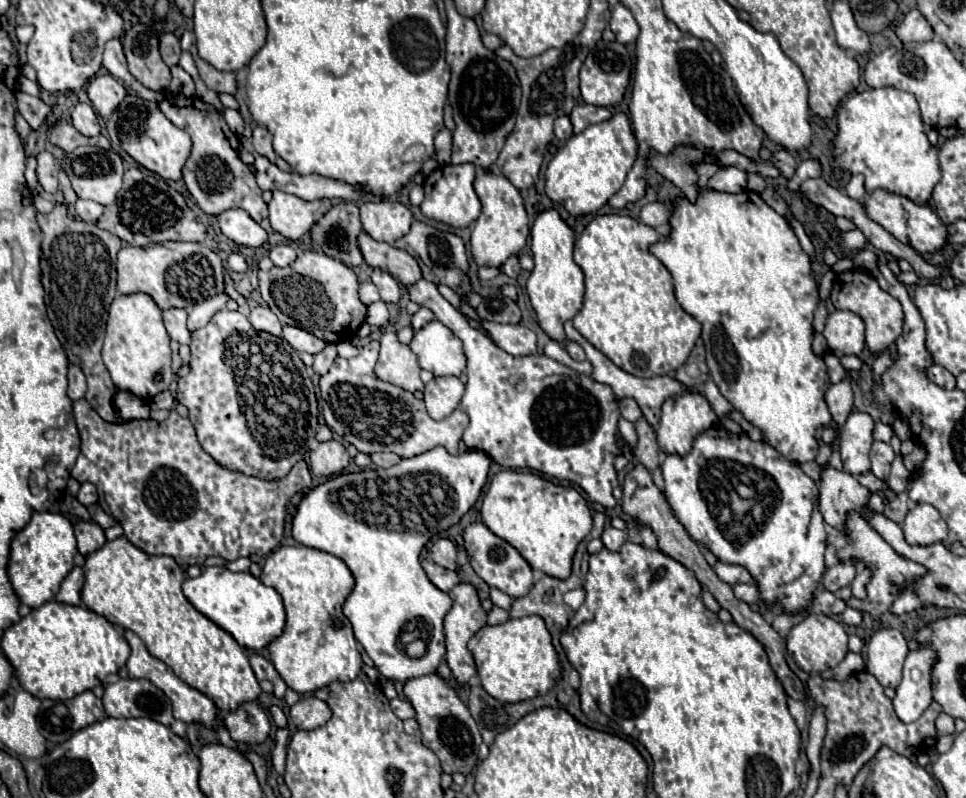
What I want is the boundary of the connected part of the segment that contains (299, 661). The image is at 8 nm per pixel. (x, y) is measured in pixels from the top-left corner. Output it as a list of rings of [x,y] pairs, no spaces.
[[[302,544],[300,546],[280,546],[266,558],[260,580],[266,586],[272,586],[282,596],[284,608],[286,608],[284,634],[278,636],[268,646],[270,660],[276,668],[276,672],[282,676],[282,680],[298,694],[314,692],[336,680],[340,680],[340,682],[354,680],[362,670],[362,658],[358,652],[358,642],[352,634],[352,626],[350,626],[348,618],[342,614],[342,606],[344,606],[346,598],[350,596],[350,592],[354,590],[354,582],[356,582],[350,568],[340,558],[336,558],[328,552],[322,552],[322,550],[314,550],[314,548],[308,548]]]

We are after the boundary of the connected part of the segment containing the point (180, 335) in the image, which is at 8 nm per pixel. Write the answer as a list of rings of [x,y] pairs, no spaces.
[[[170,308],[162,312],[164,326],[172,340],[178,344],[190,344],[190,332],[186,328],[186,310],[184,308]]]

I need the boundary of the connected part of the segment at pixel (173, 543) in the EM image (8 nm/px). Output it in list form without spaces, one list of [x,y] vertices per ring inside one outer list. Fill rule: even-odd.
[[[76,400],[74,418],[80,430],[82,446],[80,456],[72,468],[72,478],[80,484],[90,480],[96,486],[102,510],[122,524],[124,536],[134,546],[146,554],[172,556],[184,568],[194,564],[202,566],[210,556],[218,556],[228,562],[252,554],[268,556],[282,540],[292,496],[312,488],[312,476],[304,460],[298,460],[288,476],[272,482],[220,468],[220,464],[216,464],[214,458],[208,456],[198,444],[192,422],[182,418],[176,410],[172,410],[162,424],[154,420],[110,424],[104,422],[86,400]]]

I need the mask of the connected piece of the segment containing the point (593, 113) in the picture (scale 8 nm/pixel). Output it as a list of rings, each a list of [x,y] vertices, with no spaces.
[[[580,104],[572,110],[570,114],[570,122],[574,126],[574,134],[580,134],[588,124],[596,124],[596,122],[604,122],[612,116],[612,112],[608,108],[596,108],[596,106],[588,106],[588,104]]]

